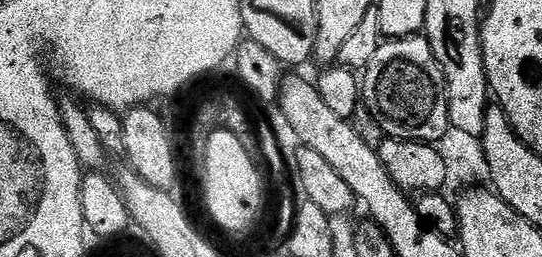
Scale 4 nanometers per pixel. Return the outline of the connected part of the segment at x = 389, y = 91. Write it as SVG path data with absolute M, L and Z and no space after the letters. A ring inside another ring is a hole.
M424 34L382 42L371 65L363 72L363 106L390 139L437 145L445 134L450 134L449 87Z

